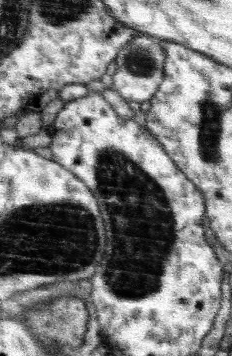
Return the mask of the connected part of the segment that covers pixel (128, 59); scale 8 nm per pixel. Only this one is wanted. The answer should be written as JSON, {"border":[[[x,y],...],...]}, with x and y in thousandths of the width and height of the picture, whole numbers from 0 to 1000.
{"border":[[[603,93],[513,149],[500,171],[509,191],[483,219],[496,256],[530,278],[556,287],[642,284],[694,244],[698,225],[711,222],[716,149],[690,115],[677,101]]]}

